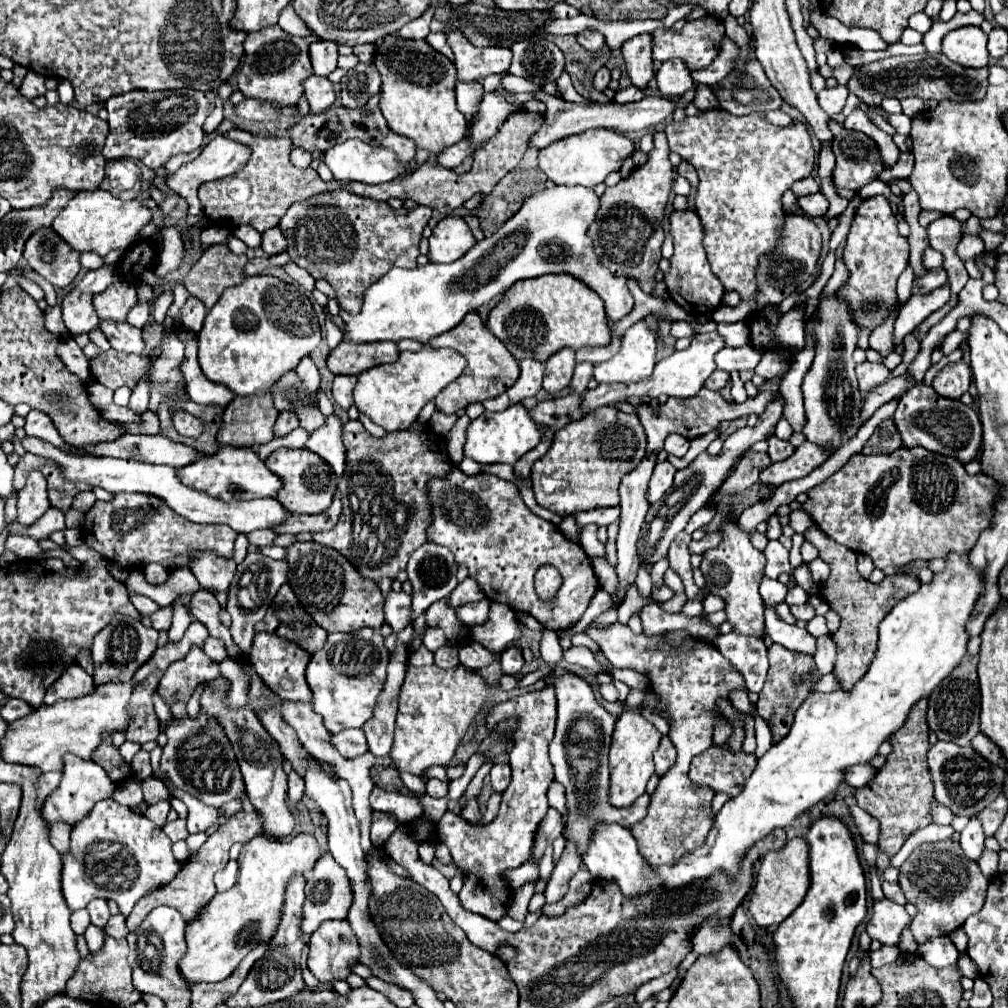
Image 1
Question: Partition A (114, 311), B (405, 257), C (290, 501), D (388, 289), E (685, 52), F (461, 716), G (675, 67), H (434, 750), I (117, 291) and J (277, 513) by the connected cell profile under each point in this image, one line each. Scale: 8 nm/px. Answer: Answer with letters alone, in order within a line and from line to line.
A I
B
C
D
E
F H
G
J

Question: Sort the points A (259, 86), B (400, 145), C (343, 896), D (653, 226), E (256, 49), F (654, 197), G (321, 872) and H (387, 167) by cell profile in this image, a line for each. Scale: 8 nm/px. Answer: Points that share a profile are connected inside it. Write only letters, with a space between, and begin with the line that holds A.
A E
B
C G
D F
H

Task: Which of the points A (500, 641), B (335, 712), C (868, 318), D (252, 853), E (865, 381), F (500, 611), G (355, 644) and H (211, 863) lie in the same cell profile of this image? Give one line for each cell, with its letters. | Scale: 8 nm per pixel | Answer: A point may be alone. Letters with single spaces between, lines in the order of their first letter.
A F
B G
C
D
E
H

